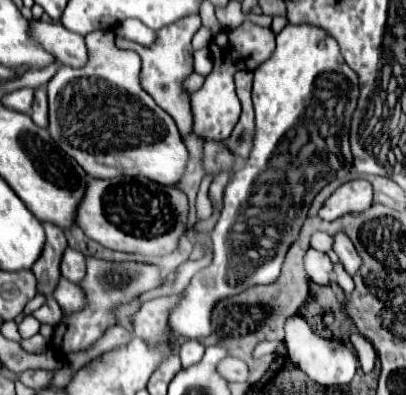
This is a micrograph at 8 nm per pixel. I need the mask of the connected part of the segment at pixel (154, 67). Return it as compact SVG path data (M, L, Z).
M187 16L173 26L165 26L163 30L157 32L157 42L149 48L117 38L115 44L125 50L135 50L141 56L143 68L141 68L141 86L145 92L175 120L179 132L183 138L191 136L193 132L193 112L189 106L189 92L185 90L185 78L193 74L193 54L191 54L191 38L193 34L201 28L201 18L199 16Z

